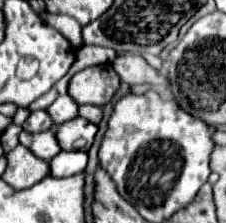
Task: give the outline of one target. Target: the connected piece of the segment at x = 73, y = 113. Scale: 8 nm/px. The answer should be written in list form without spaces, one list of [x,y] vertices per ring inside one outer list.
[[[63,95],[59,99],[55,99],[49,107],[47,107],[47,113],[51,115],[53,123],[59,125],[63,121],[69,121],[69,119],[75,119],[77,117],[77,103],[69,97],[69,95]]]

